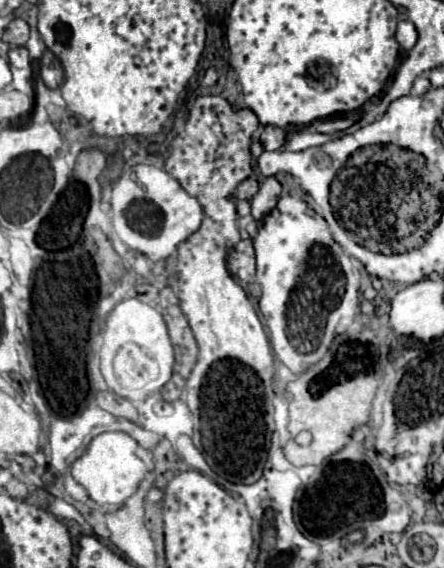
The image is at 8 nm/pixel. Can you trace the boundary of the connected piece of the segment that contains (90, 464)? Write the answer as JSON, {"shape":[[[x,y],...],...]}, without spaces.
{"shape":[[[124,432],[98,434],[88,444],[86,452],[72,462],[70,474],[80,486],[86,488],[88,496],[96,504],[122,504],[136,492],[138,484],[144,480],[148,472],[144,462],[136,456],[136,448],[138,448],[136,440]]]}

